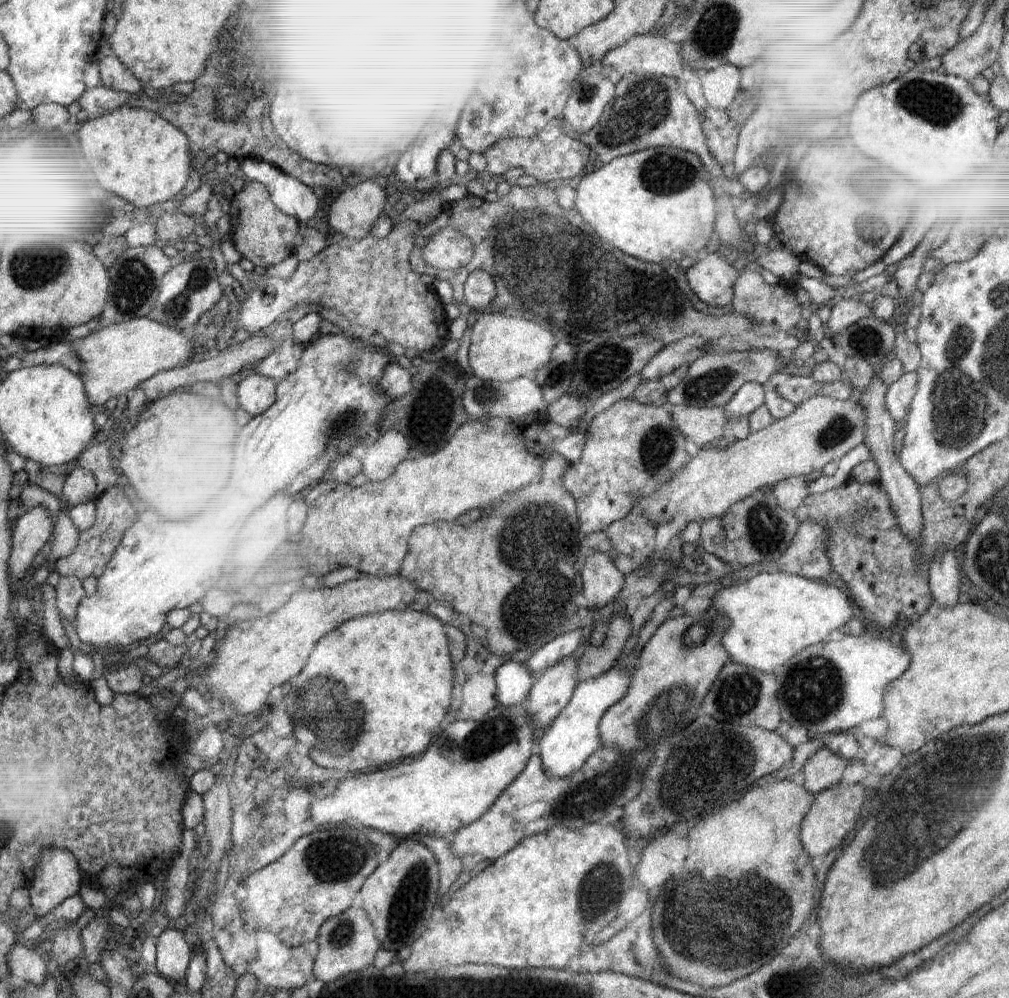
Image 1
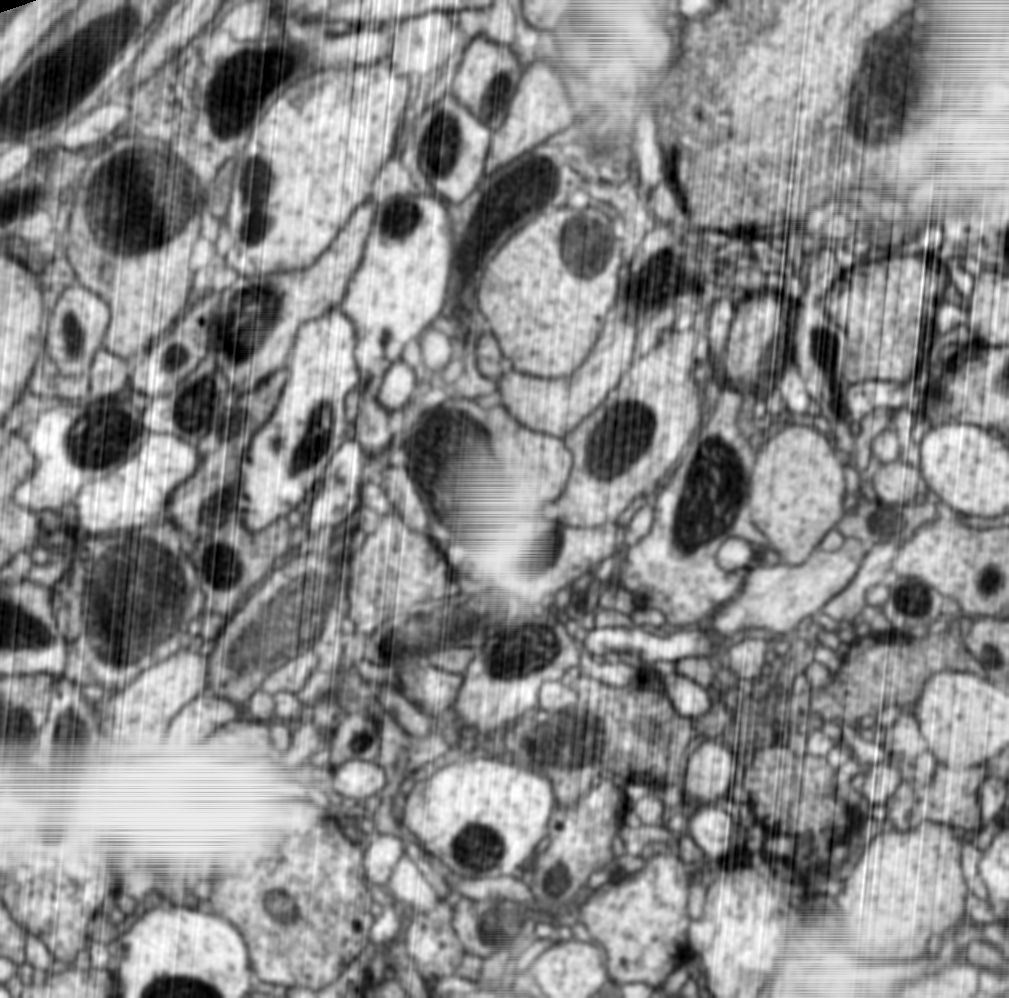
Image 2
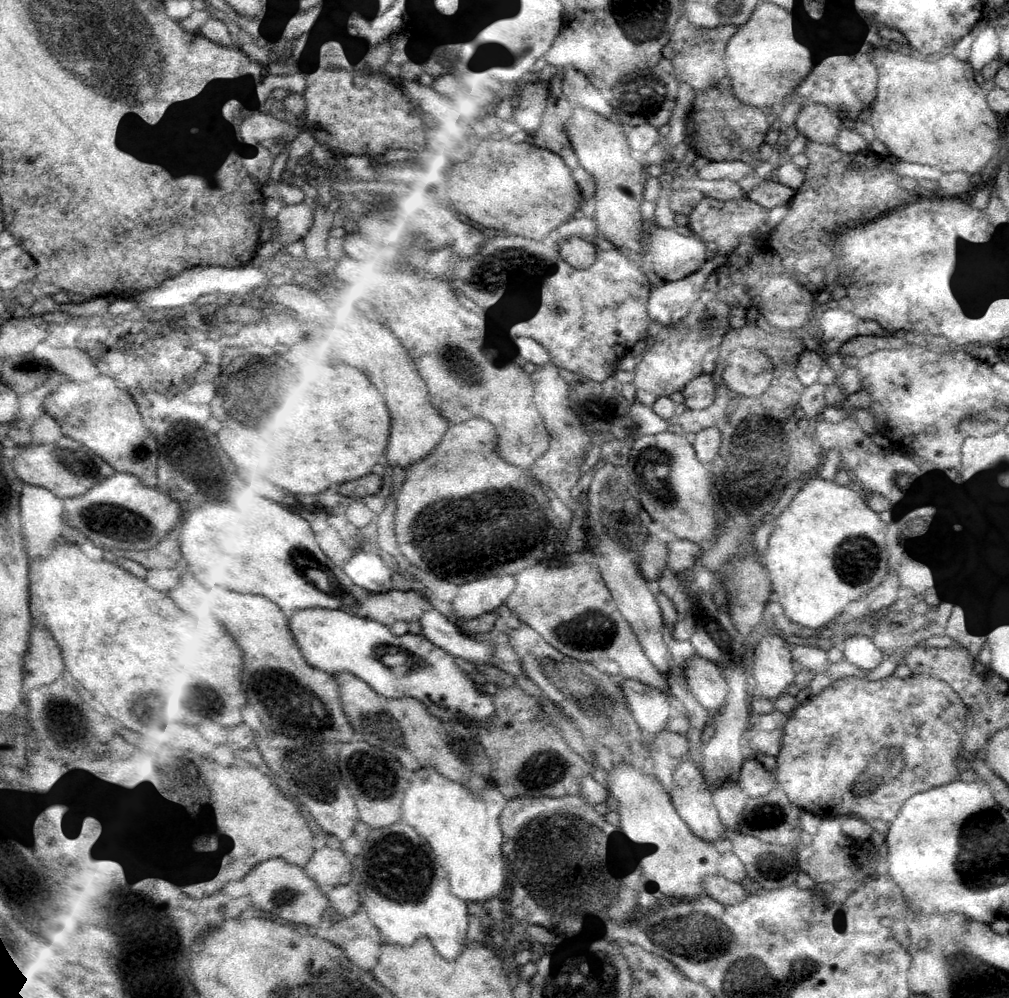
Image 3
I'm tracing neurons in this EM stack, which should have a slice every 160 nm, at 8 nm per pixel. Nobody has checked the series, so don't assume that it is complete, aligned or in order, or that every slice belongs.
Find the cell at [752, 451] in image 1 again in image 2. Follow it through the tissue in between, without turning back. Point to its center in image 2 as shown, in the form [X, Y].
[135, 721]

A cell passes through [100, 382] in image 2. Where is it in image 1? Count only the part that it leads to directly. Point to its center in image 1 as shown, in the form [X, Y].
[824, 769]

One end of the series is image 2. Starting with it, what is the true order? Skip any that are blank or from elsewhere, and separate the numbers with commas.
2, 3, 1

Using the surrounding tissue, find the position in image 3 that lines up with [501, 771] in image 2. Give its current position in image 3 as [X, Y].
[779, 522]

